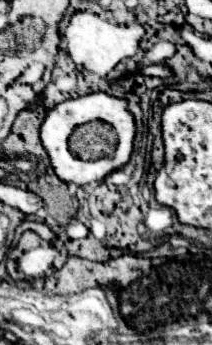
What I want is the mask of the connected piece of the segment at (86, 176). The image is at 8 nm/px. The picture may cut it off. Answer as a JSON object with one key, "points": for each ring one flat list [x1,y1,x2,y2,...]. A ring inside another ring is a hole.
{"points":[[95,92,95,94,75,98,75,100,61,102,47,114,45,122,41,124,41,144,49,154,49,160,51,160,51,166,55,170,55,174,65,184,77,184,77,186,87,186,91,182,99,182,107,174,111,174,113,170,125,166,129,162,129,158,131,158,133,136,135,136,135,122,133,122,133,116,127,112,127,102,123,98,115,98,115,96,109,96,105,92],[93,120,103,120,103,122,107,122,109,126,115,128,117,148,115,148,115,152,109,152,107,156,101,156,99,160,83,162,83,160,71,156,71,152,67,148,67,138,71,136,75,126,87,124,87,122,93,122]]}

